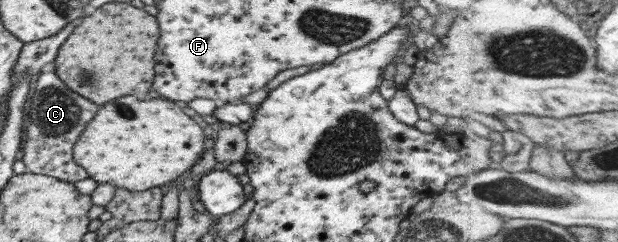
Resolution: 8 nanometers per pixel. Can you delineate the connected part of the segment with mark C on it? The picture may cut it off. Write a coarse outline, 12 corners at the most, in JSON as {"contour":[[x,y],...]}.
{"contour":[[39,74],[25,128],[27,173],[90,177],[72,150],[97,104]]}

